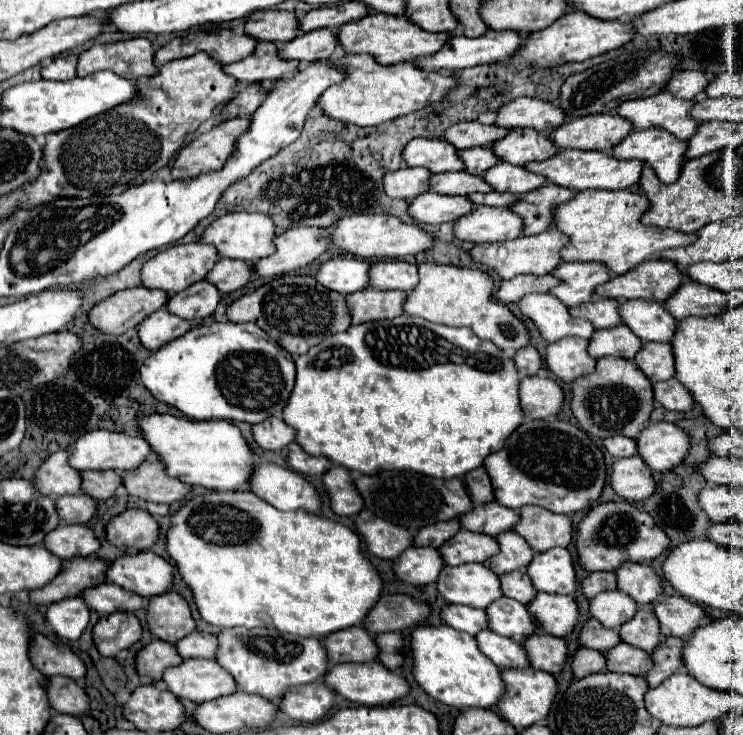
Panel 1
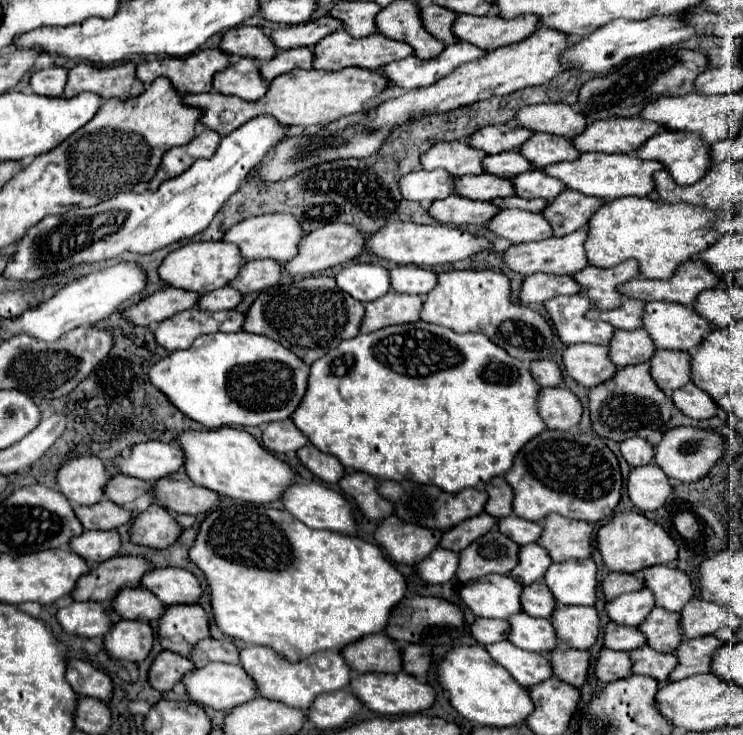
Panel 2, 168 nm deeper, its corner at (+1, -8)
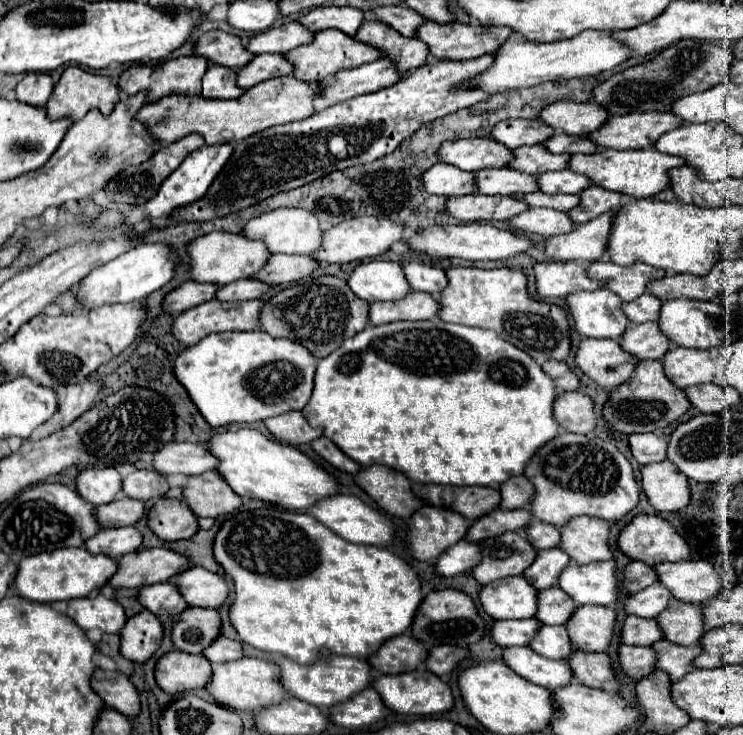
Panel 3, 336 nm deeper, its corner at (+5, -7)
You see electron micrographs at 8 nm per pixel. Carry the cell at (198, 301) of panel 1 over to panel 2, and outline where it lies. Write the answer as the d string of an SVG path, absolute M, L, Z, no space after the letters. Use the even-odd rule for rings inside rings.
M230 286L212 290L208 294L202 294L196 308L206 310L206 312L220 312L220 310L232 310L236 308L236 304L240 304L242 294L234 292Z

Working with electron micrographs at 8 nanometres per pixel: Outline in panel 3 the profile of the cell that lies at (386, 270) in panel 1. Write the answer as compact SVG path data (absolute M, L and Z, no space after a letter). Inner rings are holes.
M408 263L404 265L406 279L414 291L426 291L430 295L440 295L442 289L448 285L448 277L444 269L430 267L424 263Z

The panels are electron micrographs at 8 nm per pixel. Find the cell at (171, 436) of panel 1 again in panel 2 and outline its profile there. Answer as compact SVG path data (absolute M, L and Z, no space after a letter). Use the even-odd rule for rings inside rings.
M222 426L218 430L186 430L176 436L184 452L184 470L188 478L212 492L252 504L268 504L280 498L294 478L294 470L274 458L242 428Z

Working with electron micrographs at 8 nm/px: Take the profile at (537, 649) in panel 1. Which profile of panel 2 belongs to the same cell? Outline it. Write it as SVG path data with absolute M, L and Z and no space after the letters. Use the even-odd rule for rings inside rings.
M554 648L552 652L552 672L556 678L570 686L582 686L588 672L588 650L574 650L574 648Z

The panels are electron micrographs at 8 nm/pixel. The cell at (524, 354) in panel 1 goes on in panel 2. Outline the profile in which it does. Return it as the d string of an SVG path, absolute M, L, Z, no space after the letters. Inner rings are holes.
M536 360L530 364L532 378L544 388L544 386L558 386L562 382L560 366L552 360Z

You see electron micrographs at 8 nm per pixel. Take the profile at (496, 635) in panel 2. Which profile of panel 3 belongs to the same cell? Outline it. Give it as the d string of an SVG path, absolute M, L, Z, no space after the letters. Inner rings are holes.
M518 619L518 621L496 621L490 635L492 639L502 647L512 645L530 645L530 641L536 637L542 623L538 619Z

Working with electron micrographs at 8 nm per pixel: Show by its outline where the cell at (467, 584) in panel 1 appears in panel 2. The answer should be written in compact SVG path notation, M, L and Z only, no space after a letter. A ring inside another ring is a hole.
M492 574L464 584L460 588L460 600L474 612L474 616L508 618L522 610L520 592L522 584L516 584L510 576Z

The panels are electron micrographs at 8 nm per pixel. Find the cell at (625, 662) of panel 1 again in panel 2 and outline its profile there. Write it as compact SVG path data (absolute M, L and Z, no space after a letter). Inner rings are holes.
M640 646L640 648L632 650L630 660L632 660L632 674L650 676L656 682L666 682L668 674L676 666L674 654L662 654L648 646Z

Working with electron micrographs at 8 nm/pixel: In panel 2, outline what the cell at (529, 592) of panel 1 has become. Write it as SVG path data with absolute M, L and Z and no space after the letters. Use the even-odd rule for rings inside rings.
M534 582L530 586L524 586L520 594L520 604L522 604L522 610L534 618L550 618L556 606L544 582Z

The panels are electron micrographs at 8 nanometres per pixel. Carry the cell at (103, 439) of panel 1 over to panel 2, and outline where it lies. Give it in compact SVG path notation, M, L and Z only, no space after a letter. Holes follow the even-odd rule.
M140 442L132 446L132 452L128 458L116 456L114 468L124 476L134 476L140 480L152 480L164 478L176 470L182 468L184 456L174 444L164 442Z

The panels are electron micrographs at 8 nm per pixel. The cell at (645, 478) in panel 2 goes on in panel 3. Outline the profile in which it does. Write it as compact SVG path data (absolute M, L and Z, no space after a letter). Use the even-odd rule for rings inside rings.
M670 461L642 467L642 487L656 511L680 511L690 503L688 477Z

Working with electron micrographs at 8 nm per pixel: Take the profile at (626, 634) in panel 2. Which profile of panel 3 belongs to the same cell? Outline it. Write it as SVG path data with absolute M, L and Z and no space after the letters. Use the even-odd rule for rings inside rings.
M636 615L626 617L624 629L622 629L622 643L652 645L660 639L664 639L664 633L656 619L646 619L646 617L636 617ZM644 639L648 639L648 641L644 641Z

